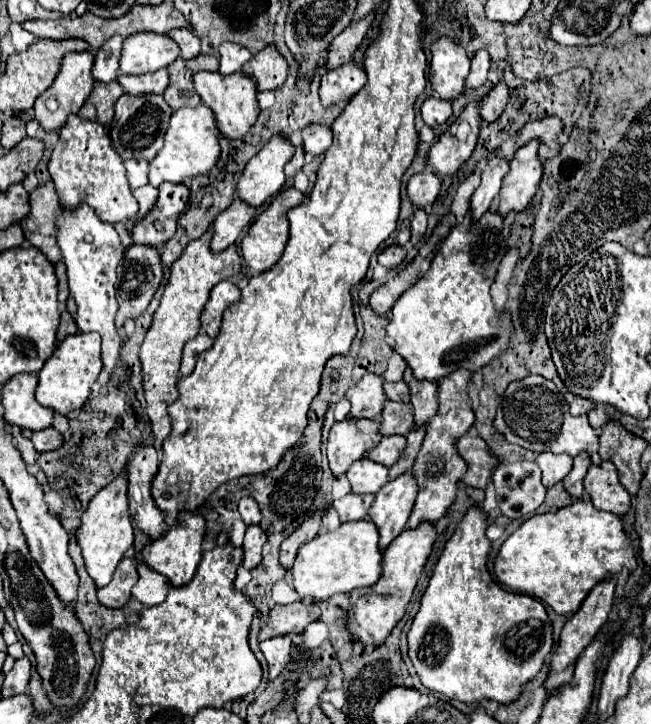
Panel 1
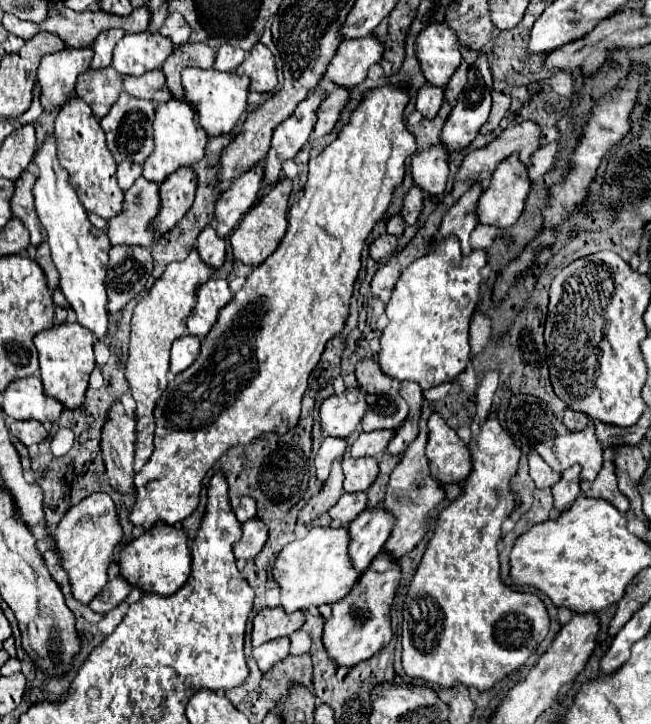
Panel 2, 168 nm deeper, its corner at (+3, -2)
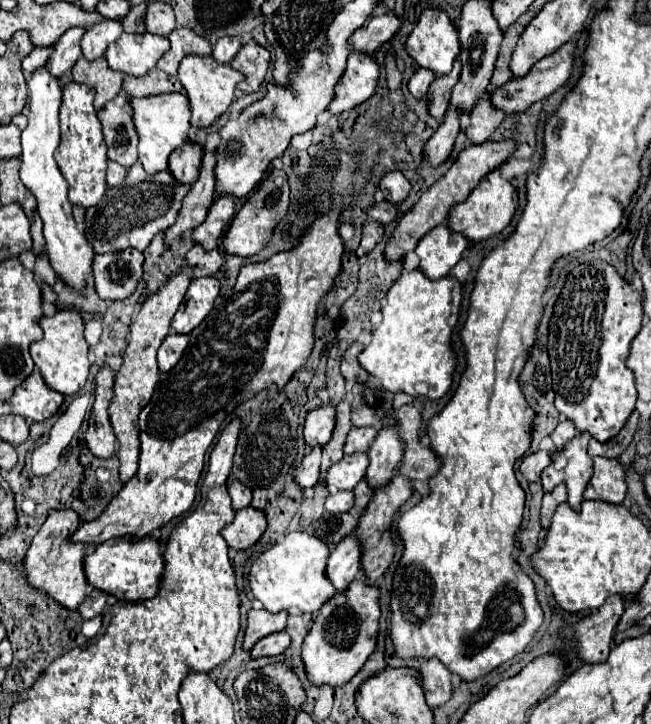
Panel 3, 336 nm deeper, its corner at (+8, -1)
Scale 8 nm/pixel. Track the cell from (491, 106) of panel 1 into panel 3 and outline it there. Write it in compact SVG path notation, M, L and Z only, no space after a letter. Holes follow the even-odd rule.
M483 93L481 99L475 103L475 107L469 113L471 125L465 129L465 135L471 143L485 143L505 119L503 113L491 109L491 101L487 101L487 97L489 93Z

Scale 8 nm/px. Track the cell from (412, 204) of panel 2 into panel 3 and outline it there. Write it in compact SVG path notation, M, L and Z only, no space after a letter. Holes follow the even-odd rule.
M389 171L379 181L379 189L383 191L383 195L389 203L399 205L409 195L411 183L405 179L405 175L401 171Z

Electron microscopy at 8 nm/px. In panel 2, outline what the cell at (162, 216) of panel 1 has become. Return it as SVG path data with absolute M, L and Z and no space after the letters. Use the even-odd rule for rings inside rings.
M190 168L176 170L160 184L160 210L152 220L154 236L170 232L190 210L196 192L196 174Z

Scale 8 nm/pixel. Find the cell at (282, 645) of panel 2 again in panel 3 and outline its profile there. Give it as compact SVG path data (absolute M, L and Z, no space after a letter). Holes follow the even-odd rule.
M285 631L279 633L271 633L267 637L263 637L259 643L255 643L255 647L251 649L251 657L271 657L271 655L281 655L287 647L291 645L291 639Z

